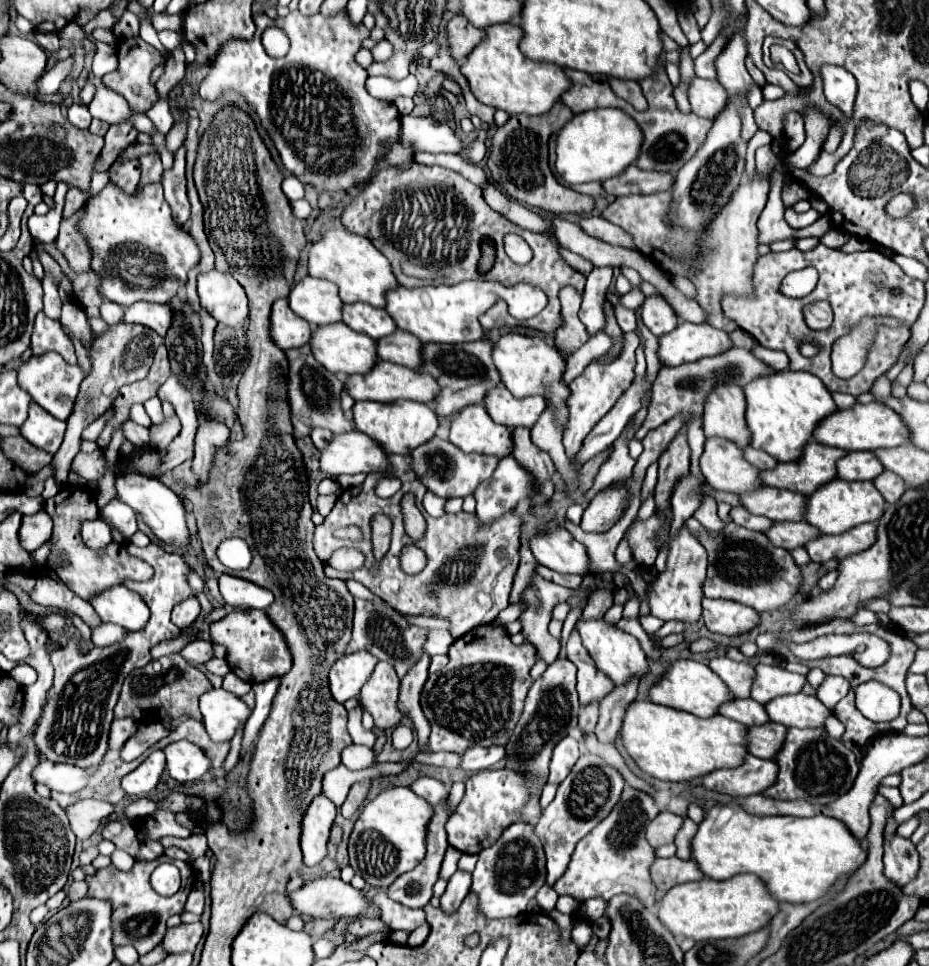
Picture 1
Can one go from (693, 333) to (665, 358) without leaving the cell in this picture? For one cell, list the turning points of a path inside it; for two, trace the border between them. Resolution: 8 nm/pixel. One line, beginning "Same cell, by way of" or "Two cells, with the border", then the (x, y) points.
Same cell, by way of (682, 344)

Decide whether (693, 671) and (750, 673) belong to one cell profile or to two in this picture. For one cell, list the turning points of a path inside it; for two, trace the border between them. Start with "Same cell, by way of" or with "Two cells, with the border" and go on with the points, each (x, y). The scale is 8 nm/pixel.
Two cells, with the border (708, 662), (710, 668), (723, 680), (723, 683), (726, 684), (726, 686), (730, 689), (730, 692), (735, 696), (735, 699)

